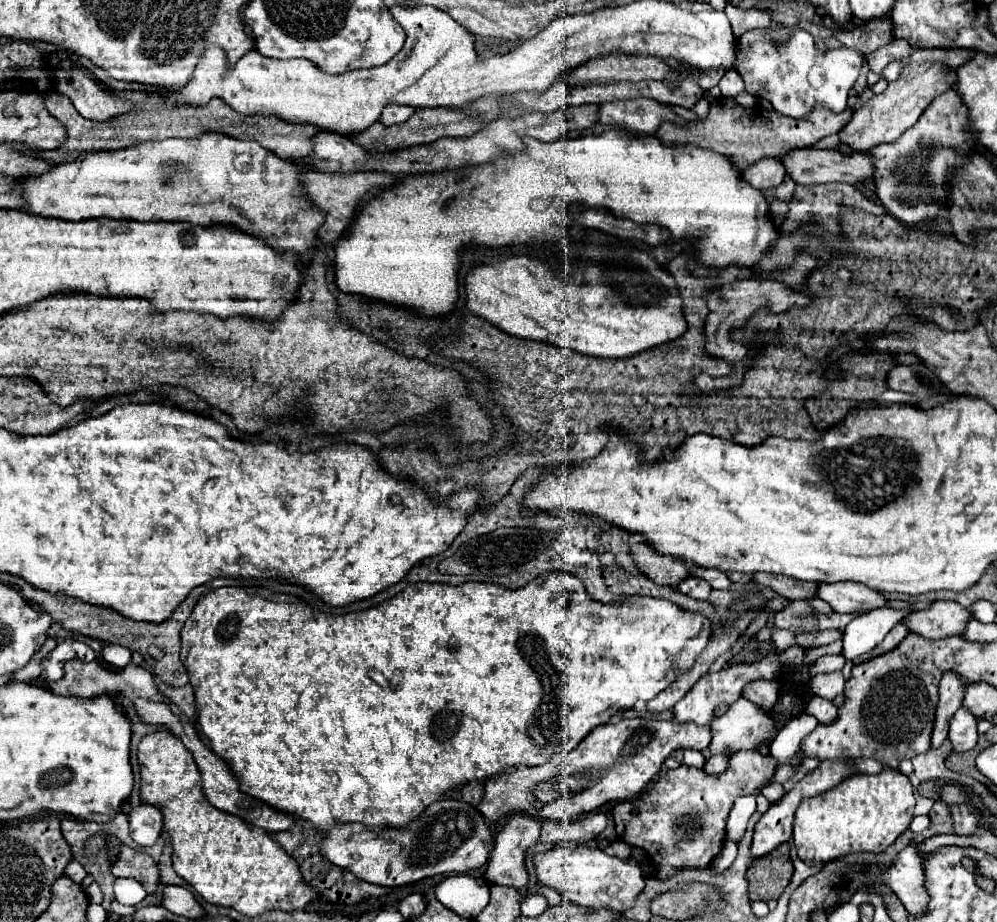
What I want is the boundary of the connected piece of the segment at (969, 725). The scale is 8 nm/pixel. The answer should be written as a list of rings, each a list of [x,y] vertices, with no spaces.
[[[960,707],[954,717],[950,719],[950,741],[954,751],[970,751],[976,747],[978,741],[978,717],[972,715],[970,709]]]

